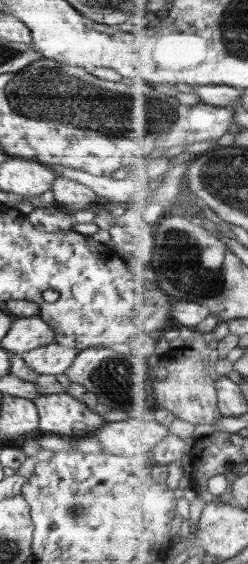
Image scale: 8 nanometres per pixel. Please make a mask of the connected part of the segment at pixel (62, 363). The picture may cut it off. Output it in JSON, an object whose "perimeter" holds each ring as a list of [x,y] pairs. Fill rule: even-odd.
{"perimeter":[[[50,343],[22,353],[24,362],[40,375],[61,375],[70,368],[78,351]]]}

